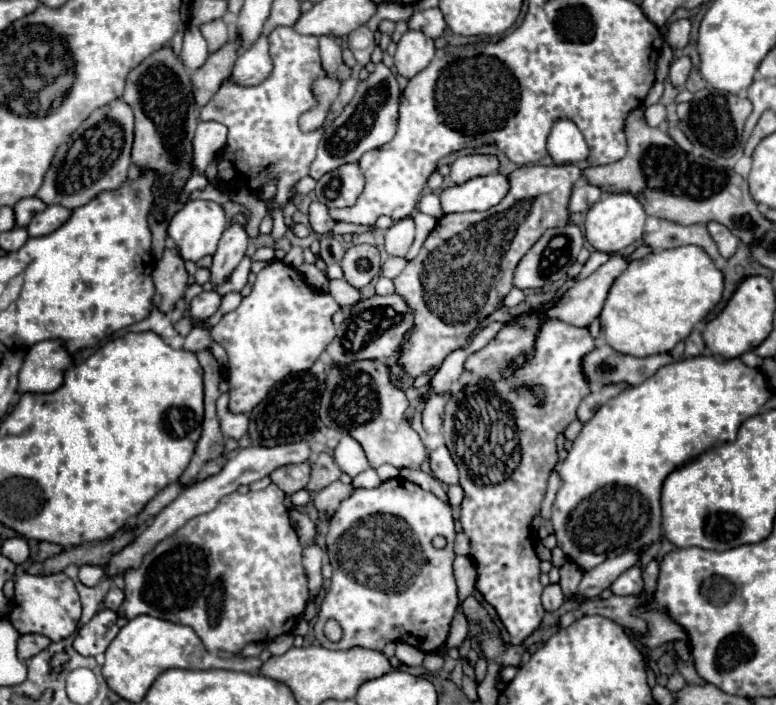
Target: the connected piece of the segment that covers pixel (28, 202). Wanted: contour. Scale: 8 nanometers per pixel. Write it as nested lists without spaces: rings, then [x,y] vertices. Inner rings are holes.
[[[24,198],[24,200],[18,200],[16,206],[14,206],[14,214],[16,214],[16,226],[26,226],[32,216],[36,212],[42,212],[46,208],[46,204],[40,200],[40,198]]]

